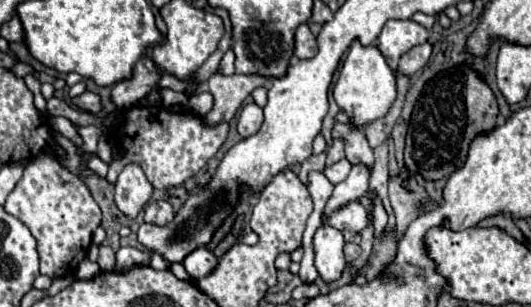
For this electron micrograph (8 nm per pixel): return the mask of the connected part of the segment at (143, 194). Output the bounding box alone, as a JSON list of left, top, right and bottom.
[114,164,152,218]

